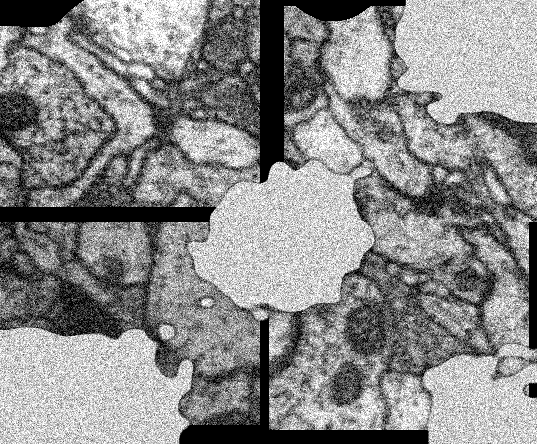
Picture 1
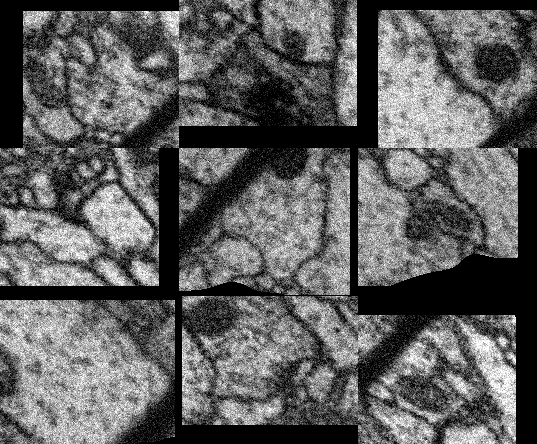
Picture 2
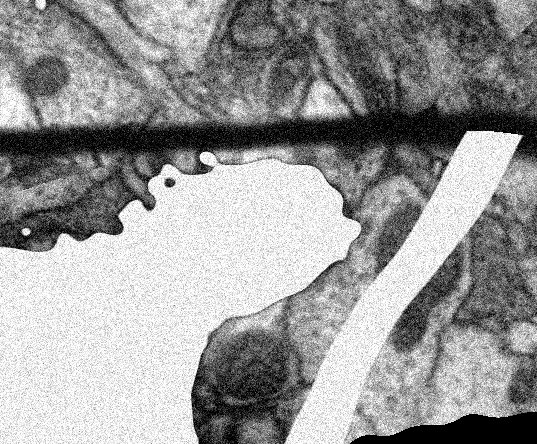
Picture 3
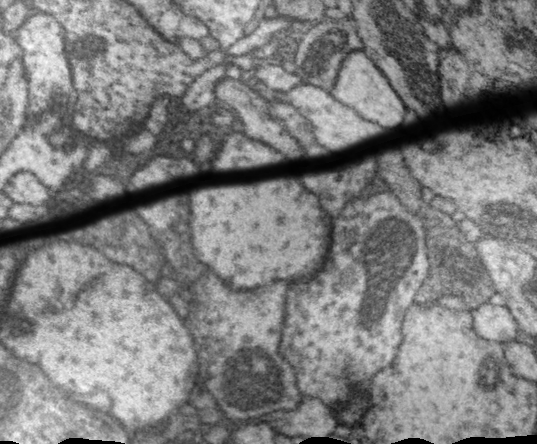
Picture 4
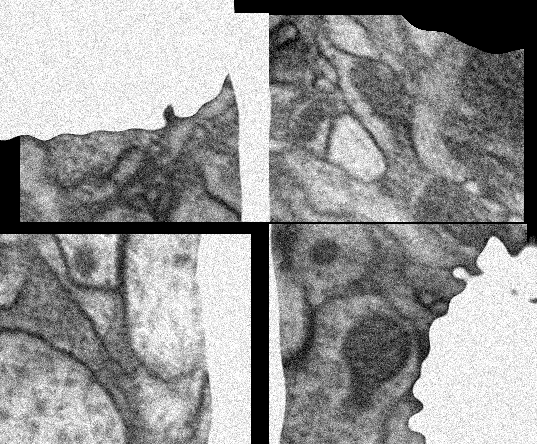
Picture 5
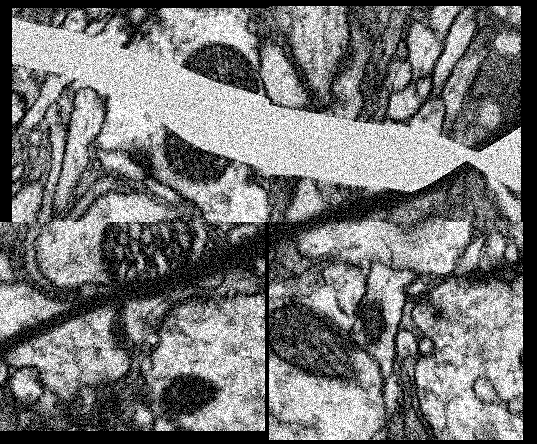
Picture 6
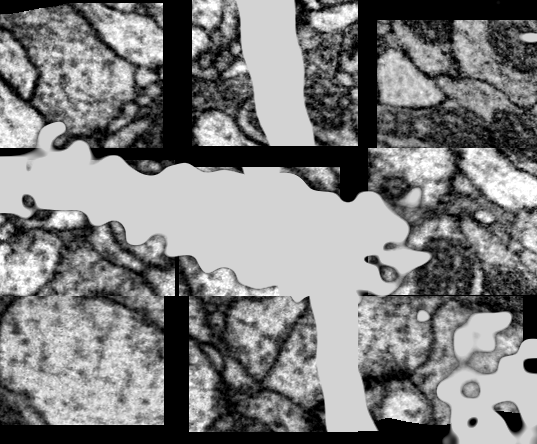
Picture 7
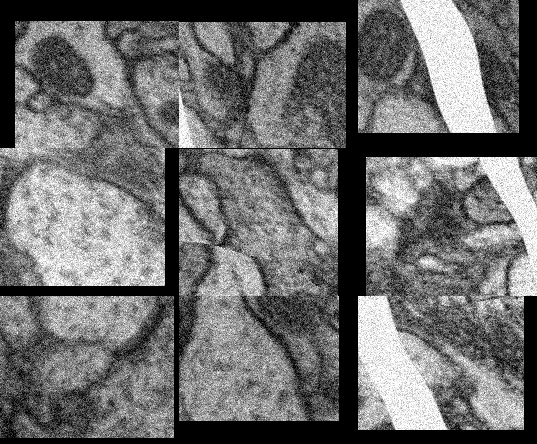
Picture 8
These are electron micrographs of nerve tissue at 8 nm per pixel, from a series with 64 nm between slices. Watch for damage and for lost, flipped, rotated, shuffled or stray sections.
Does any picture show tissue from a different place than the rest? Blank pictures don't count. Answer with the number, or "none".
6

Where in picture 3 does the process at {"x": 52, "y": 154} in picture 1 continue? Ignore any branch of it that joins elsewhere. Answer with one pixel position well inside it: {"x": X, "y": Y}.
{"x": 81, "y": 91}

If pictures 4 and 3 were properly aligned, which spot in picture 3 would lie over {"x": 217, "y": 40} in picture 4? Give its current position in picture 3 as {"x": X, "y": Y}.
{"x": 175, "y": 67}

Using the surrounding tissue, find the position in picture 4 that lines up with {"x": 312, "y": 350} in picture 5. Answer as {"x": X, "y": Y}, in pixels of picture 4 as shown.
{"x": 329, "y": 260}

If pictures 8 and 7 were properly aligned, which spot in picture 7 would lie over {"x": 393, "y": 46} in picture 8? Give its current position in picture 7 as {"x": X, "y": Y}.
{"x": 457, "y": 270}

